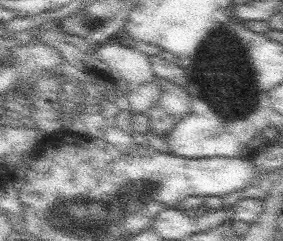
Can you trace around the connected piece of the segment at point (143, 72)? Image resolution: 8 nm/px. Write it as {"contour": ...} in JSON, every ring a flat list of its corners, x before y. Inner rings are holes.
{"contour":[[111,40,96,47,96,54,100,60,108,63,112,69,124,71,132,79,132,83,141,86,150,83,156,75,150,63,150,57,142,51,132,49,132,45,125,42]]}

